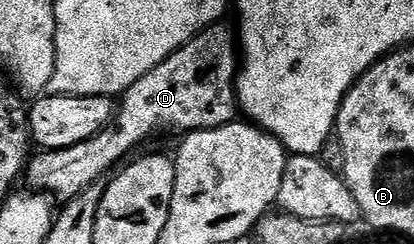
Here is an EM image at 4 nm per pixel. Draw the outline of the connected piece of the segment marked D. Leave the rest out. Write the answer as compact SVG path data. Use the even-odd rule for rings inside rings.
M223 21L211 24L200 35L181 45L181 49L165 57L157 69L149 69L141 81L133 81L131 88L118 100L115 114L104 131L98 131L89 141L81 141L81 145L69 149L40 150L35 153L39 155L32 154L25 168L25 179L35 186L32 188L66 201L102 180L102 175L110 167L118 168L134 147L162 131L190 133L236 122L241 115L237 90L241 59L237 54L236 32L232 28L230 31L225 24Z

